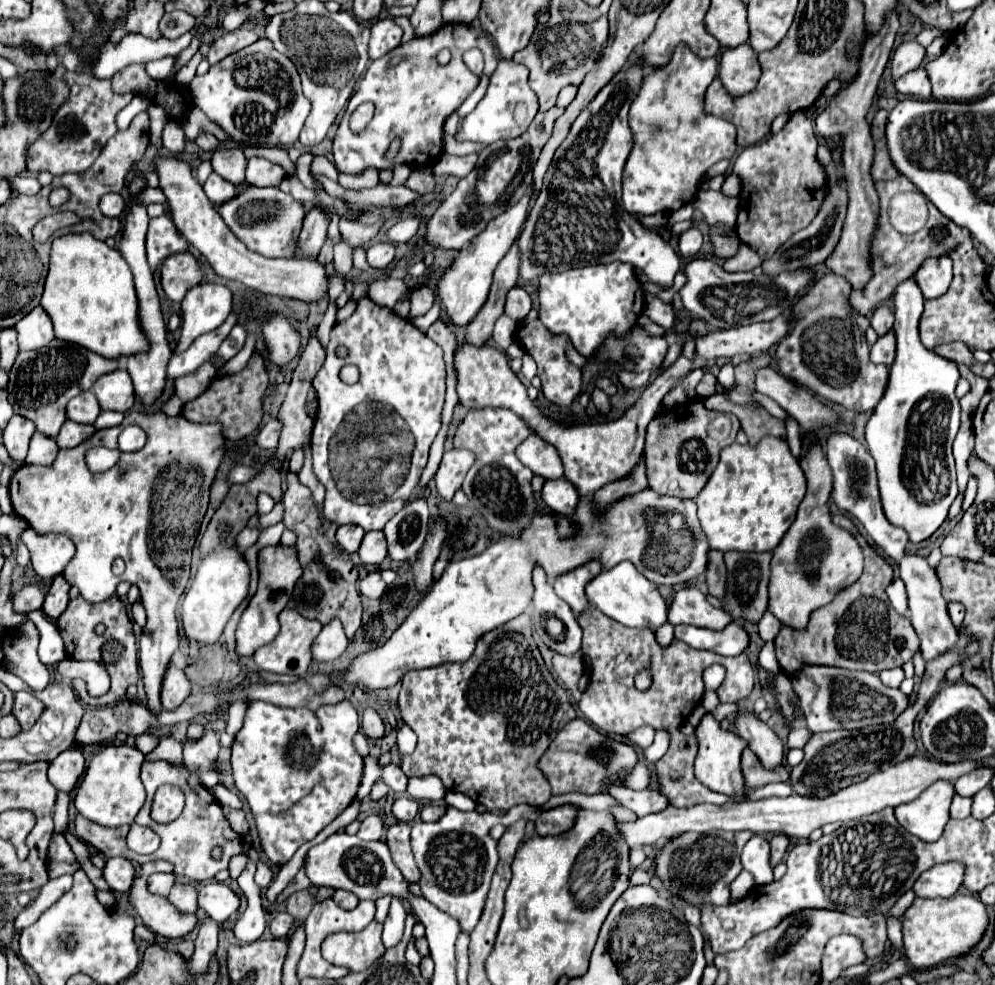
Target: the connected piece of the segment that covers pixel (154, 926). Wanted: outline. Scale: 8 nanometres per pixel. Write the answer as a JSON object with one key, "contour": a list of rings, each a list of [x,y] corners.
{"contour":[[[153,860],[141,866],[141,876],[133,882],[131,904],[137,908],[143,924],[167,940],[183,940],[197,926],[197,914],[181,914],[167,898],[147,892],[147,876],[153,872],[167,872],[169,862]]]}

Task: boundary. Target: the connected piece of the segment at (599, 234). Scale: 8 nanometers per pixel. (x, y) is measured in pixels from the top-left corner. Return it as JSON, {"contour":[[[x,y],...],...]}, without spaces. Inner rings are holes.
{"contour":[[[629,64],[625,70],[619,70],[577,116],[567,138],[557,148],[543,178],[537,204],[519,238],[519,274],[525,280],[533,280],[545,272],[563,272],[621,260],[641,268],[649,282],[661,288],[673,286],[673,278],[681,270],[679,256],[669,242],[645,230],[637,218],[621,206],[621,172],[633,146],[627,112],[641,90],[643,76],[645,70],[641,70],[641,66]],[[593,146],[599,146],[595,154],[591,152]]]}

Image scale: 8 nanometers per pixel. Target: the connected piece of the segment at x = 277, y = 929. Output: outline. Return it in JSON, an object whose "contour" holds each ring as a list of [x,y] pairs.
{"contour":[[[279,912],[279,914],[271,920],[271,924],[269,924],[271,934],[273,934],[275,938],[285,938],[285,936],[289,934],[291,926],[293,926],[293,916],[289,916],[287,912]]]}

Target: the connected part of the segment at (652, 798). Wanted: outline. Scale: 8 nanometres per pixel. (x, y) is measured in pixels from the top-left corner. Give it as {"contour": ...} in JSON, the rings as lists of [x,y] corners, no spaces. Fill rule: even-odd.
{"contour":[[[611,786],[609,796],[613,796],[621,806],[633,810],[637,816],[655,814],[655,812],[661,812],[667,806],[665,796],[659,794],[657,790],[633,792],[633,790],[625,788],[625,786]]]}

